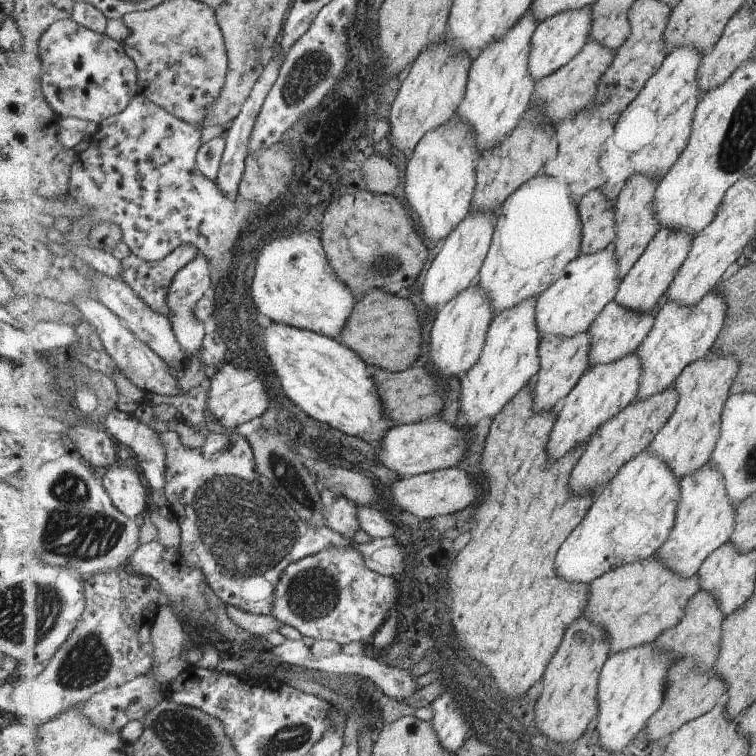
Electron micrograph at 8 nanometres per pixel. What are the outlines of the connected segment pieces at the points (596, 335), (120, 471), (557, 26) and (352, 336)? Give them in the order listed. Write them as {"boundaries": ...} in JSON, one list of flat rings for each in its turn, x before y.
{"boundaries":[[[665,294,658,303,657,310,651,313,639,313,628,310,616,301,612,301,603,312,600,313,588,331,591,344,589,356,590,368,612,364,624,358,626,355,636,353,645,341,645,338,648,338,648,335,652,333,653,326,656,325,659,308,668,302,669,300]],[[118,461,106,468,101,478,111,501,127,517,134,519,141,512,150,510,149,488,133,461]],[[592,7,579,11,568,11,557,14,539,24,532,37,532,53,529,56,528,66,532,78,545,79,557,73,563,66,573,61,588,45,592,33]],[[382,289,371,290,361,301,356,302,338,341,351,348,373,369,383,369,391,373,407,371,419,358,423,344,417,308,411,300,399,298,395,293]]]}

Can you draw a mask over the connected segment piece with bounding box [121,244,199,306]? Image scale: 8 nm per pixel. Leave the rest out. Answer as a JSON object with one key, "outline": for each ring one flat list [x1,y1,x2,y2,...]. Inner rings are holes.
{"outline":[[192,245,178,247,170,256,158,262,145,261,134,253,121,260,121,274,141,274,141,288,157,288,157,306,167,306,174,279,199,254]]}

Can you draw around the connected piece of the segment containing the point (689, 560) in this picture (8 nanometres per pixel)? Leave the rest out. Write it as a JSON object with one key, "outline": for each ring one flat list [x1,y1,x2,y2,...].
{"outline":[[710,464,680,484,680,502,672,534,657,552,662,564,685,579,695,577,709,556,730,542,736,526,737,506,730,504,724,477]]}

